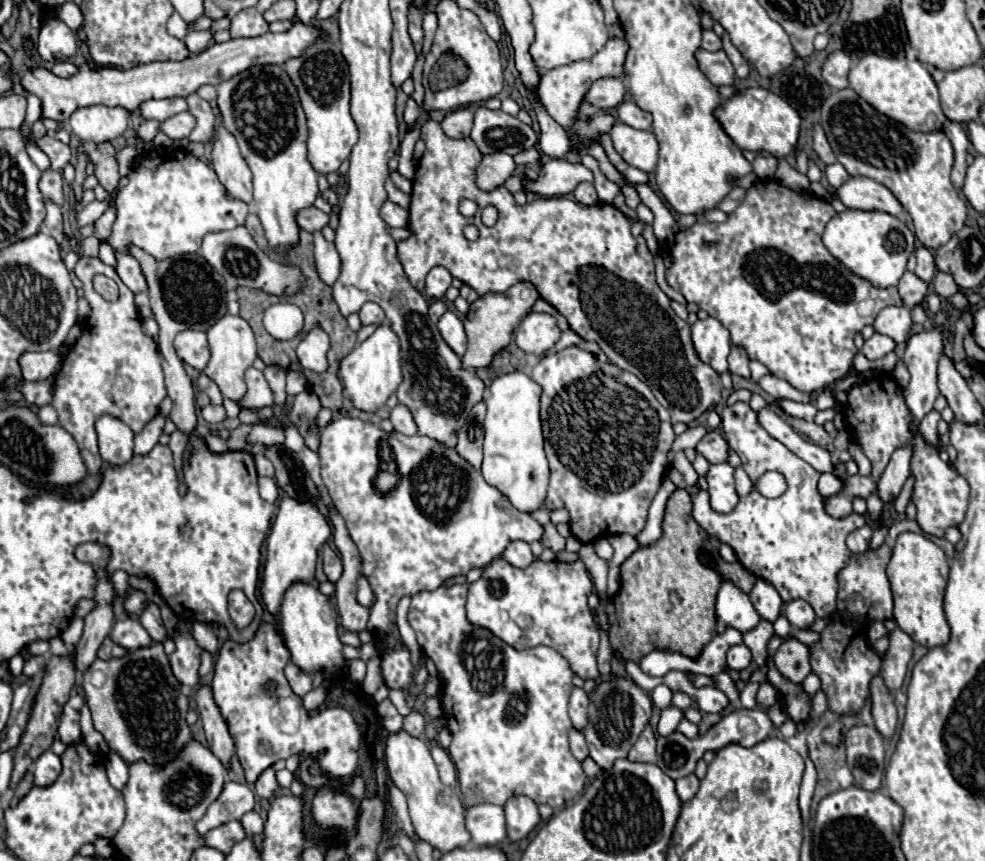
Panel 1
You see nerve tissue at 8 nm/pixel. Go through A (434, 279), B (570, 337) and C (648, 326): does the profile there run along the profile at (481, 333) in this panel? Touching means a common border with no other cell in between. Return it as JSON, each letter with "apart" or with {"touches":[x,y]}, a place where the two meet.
{"A":"apart","B":"apart","C":{"touches":[512,285]}}

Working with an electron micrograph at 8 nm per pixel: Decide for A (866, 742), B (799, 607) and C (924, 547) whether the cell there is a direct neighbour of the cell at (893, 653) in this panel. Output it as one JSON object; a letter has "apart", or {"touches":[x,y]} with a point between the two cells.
{"A":"apart","B":"apart","C":{"touches":[906,633]}}

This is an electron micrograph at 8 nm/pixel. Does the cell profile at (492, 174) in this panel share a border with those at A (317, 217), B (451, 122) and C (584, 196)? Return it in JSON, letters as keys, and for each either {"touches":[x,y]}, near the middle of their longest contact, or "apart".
{"A":"apart","B":"apart","C":"apart"}

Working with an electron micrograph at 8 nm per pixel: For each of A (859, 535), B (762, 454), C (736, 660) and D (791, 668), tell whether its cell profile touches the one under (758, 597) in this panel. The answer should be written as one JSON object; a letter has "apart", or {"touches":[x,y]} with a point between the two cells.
{"A":"apart","B":{"touches":[773,587]},"C":"apart","D":"apart"}

